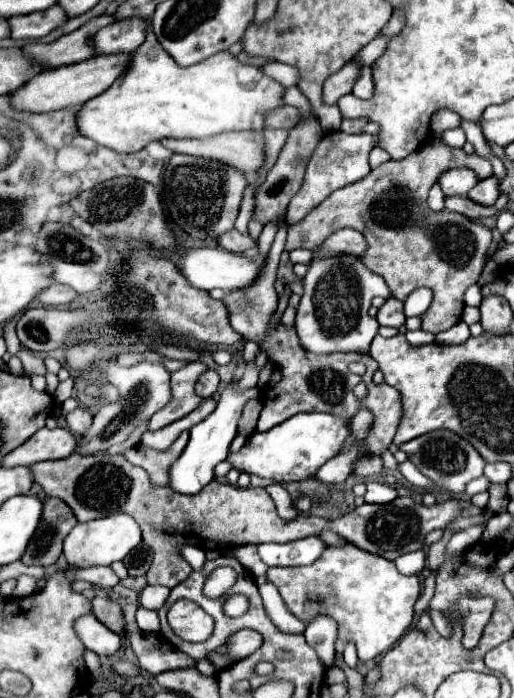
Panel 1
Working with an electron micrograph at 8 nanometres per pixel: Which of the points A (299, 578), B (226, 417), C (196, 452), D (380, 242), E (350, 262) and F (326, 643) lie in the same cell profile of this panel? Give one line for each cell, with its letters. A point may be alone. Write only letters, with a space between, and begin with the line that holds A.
A
B C
D
E
F

